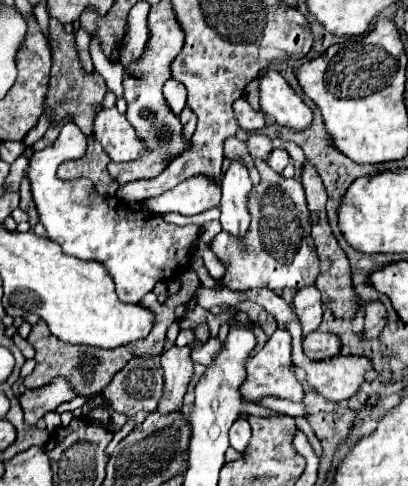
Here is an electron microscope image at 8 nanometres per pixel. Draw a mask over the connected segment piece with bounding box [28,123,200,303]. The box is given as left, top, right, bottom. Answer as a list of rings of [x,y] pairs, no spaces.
[[[66,123],[58,135],[58,139],[42,149],[36,151],[34,157],[30,159],[30,167],[28,167],[28,177],[32,183],[32,195],[40,213],[40,223],[46,227],[48,237],[58,243],[62,247],[62,251],[66,255],[74,255],[78,259],[94,259],[98,263],[106,265],[108,275],[114,279],[116,285],[116,295],[120,301],[124,303],[138,303],[146,293],[150,293],[154,289],[154,285],[162,279],[166,279],[166,269],[168,273],[174,273],[176,269],[184,269],[188,265],[188,257],[190,257],[190,249],[192,243],[198,239],[200,235],[200,227],[198,225],[172,225],[166,223],[162,215],[158,213],[150,213],[144,209],[138,211],[130,211],[130,207],[126,203],[120,203],[116,196],[104,197],[94,189],[90,179],[72,179],[72,181],[62,181],[56,171],[60,167],[60,163],[70,161],[70,159],[82,159],[86,155],[86,147],[88,141],[82,135],[82,131],[74,125],[74,123]]]

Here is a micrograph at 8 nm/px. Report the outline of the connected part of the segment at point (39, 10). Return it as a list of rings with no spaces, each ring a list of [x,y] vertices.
[[[40,1],[40,3],[36,3],[34,5],[34,17],[36,17],[36,21],[40,23],[40,27],[42,27],[42,31],[44,31],[44,35],[48,37],[48,19],[50,19],[50,15],[48,15],[48,11],[46,11],[46,5]]]

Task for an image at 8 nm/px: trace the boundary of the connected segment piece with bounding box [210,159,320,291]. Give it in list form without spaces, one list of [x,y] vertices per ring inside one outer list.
[[[256,159],[260,183],[254,189],[254,219],[244,241],[228,233],[218,233],[212,241],[212,251],[226,265],[226,275],[220,283],[232,291],[248,291],[254,287],[286,289],[304,287],[316,281],[320,261],[310,237],[310,211],[306,207],[304,187],[298,179],[286,179],[272,171],[264,159]]]

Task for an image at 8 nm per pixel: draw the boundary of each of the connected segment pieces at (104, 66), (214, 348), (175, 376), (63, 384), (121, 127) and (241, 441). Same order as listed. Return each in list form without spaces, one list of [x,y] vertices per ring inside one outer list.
[[[90,35],[90,55],[92,55],[96,71],[104,77],[108,89],[120,99],[122,97],[122,71],[124,71],[124,67],[110,63],[110,59],[102,53],[100,37],[96,37],[96,35]]]
[[[210,337],[198,349],[192,349],[192,359],[198,361],[198,363],[202,363],[202,365],[210,365],[212,357],[218,353],[218,349],[220,349],[218,337]]]
[[[172,347],[162,355],[164,369],[164,393],[158,403],[160,415],[170,415],[172,411],[182,411],[182,399],[192,379],[192,359],[190,347]]]
[[[56,377],[56,381],[52,381],[44,389],[34,389],[34,391],[26,389],[20,395],[20,407],[24,411],[24,421],[36,423],[38,419],[46,415],[46,411],[56,409],[60,403],[70,401],[72,397],[76,397],[76,393],[72,391],[72,385],[62,377]]]
[[[116,107],[98,113],[94,121],[94,137],[102,143],[112,161],[132,161],[146,151],[144,143],[126,121],[126,115],[122,115]]]
[[[238,419],[230,429],[230,445],[242,453],[250,441],[250,423],[246,419]]]

